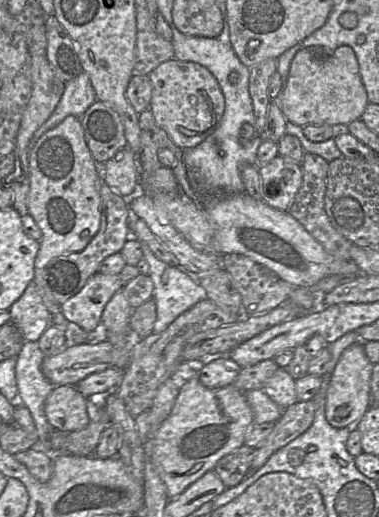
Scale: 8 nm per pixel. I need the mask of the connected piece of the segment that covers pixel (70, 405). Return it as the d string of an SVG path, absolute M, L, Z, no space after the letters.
M55 386L45 401L45 415L55 431L73 432L85 428L91 420L87 413L87 399L76 386Z

